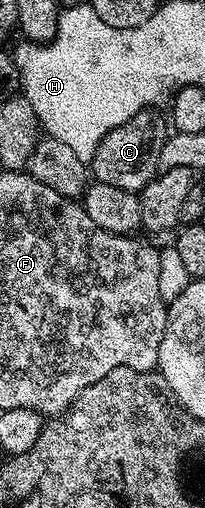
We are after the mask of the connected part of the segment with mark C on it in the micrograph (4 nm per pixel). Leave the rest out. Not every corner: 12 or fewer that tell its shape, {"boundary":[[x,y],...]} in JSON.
{"boundary":[[139,111],[98,145],[91,178],[140,193],[170,134]]}

